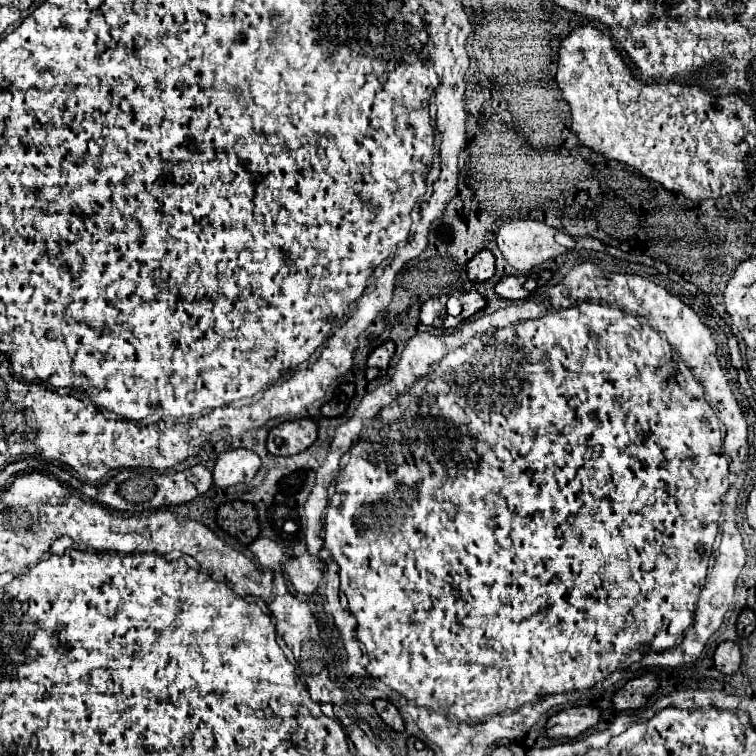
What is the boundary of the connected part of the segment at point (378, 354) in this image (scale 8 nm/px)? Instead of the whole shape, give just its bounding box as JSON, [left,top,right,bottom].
[366,342,394,380]

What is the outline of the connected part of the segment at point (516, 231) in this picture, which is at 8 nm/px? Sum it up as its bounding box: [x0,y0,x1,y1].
[498,220,566,274]

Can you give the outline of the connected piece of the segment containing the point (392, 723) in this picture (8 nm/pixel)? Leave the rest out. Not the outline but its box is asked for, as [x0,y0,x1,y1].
[374,700,404,732]

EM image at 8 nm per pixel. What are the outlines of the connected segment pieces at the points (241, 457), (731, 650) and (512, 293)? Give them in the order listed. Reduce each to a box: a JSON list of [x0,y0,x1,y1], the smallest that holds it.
[[212,448,260,488],[714,642,740,674],[494,276,530,300]]

